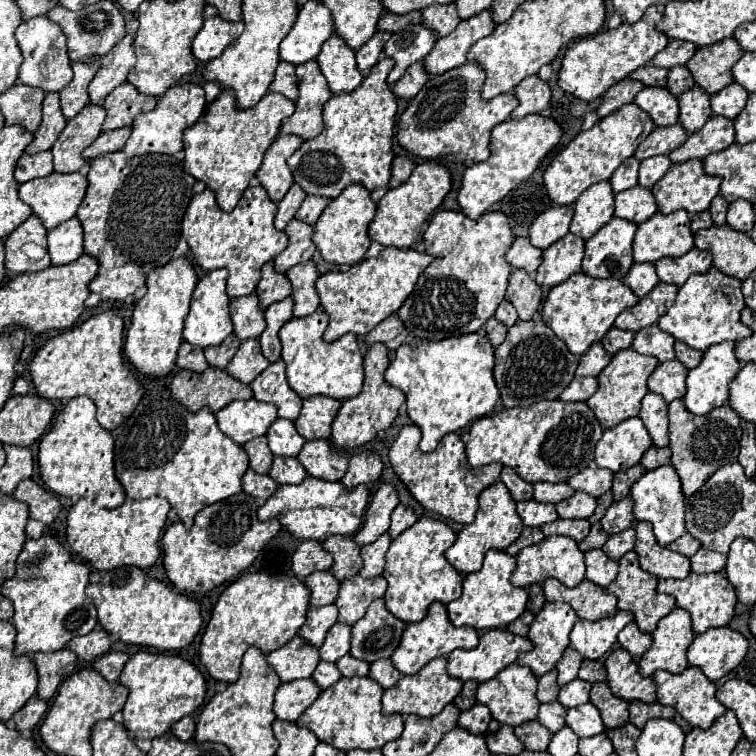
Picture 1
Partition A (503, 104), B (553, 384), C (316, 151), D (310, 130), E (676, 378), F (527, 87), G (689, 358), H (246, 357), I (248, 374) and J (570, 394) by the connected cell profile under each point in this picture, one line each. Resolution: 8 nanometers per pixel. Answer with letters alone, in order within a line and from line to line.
A
B
C
D
E
F
G
H I
J

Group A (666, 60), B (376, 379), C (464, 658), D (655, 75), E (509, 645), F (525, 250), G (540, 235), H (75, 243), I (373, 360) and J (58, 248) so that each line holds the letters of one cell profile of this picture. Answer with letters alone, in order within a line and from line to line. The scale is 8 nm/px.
A
B I
C E
D
F
G
H J

